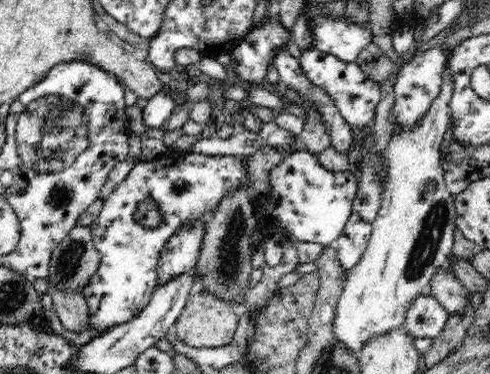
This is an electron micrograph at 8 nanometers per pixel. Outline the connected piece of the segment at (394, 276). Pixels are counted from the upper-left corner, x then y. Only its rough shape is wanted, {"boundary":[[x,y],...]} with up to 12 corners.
{"boundary":[[454,51],[391,134],[380,209],[333,323],[352,353],[401,327],[456,228],[440,145]]}

